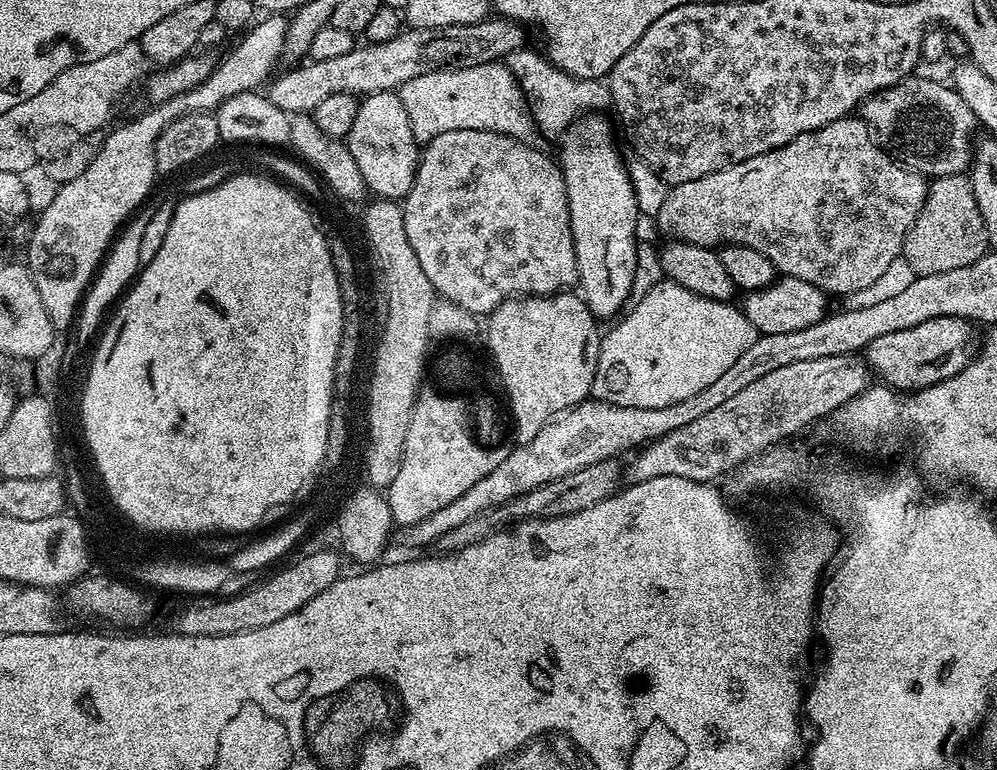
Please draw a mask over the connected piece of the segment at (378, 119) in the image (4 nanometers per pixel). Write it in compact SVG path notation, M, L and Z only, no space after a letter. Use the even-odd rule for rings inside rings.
M375 92L373 96L363 97L346 143L350 154L354 154L354 163L358 165L369 193L385 200L403 201L416 177L422 148L414 138L412 123L399 95L396 92Z

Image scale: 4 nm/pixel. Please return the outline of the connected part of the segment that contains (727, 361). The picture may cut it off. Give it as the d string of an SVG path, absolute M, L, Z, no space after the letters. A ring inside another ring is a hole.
M663 283L654 285L652 292L646 293L636 305L633 303L611 325L613 328L603 333L592 387L595 399L624 407L670 406L691 398L698 394L698 390L706 390L710 382L715 382L728 367L738 362L738 358L742 358L742 354L746 354L746 350L750 350L750 346L754 346L758 335L756 327L744 317L739 307L730 308L732 306L726 306L722 301L686 292L680 285Z

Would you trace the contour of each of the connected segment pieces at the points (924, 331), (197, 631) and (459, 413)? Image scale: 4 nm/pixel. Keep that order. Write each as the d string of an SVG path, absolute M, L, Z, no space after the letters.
M957 316L946 318L930 318L930 322L918 322L918 326L910 326L910 330L898 330L894 334L882 334L882 338L874 338L870 346L864 349L862 356L869 369L881 376L883 383L889 388L902 392L917 392L919 388L934 386L946 378L954 378L954 374L966 367L972 361L977 351L977 341L972 341L973 325Z
M339 551L336 552L312 552L309 556L294 561L289 568L274 573L269 580L264 580L261 584L253 583L239 595L201 599L201 604L192 604L177 614L175 631L182 636L217 636L258 630L258 626L270 626L271 623L286 618L286 614L302 610L310 598L318 598L322 590L341 579L342 556Z
M421 387L410 414L398 475L386 489L393 521L397 525L407 526L430 518L442 510L442 506L450 506L454 498L462 498L470 486L486 478L490 470L496 469L508 453L507 447L491 454L472 448L472 440L468 440L468 435L464 433L464 411L460 404L446 398L443 391Z

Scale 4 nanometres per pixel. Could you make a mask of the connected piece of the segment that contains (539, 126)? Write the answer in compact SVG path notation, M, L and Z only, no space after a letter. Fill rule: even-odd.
M531 46L514 50L510 55L503 57L504 67L514 74L526 102L530 106L530 114L536 123L536 129L549 138L563 137L569 126L581 114L589 110L604 110L610 104L608 85L603 79L583 80L571 76L548 61L547 55L541 51L535 52Z

